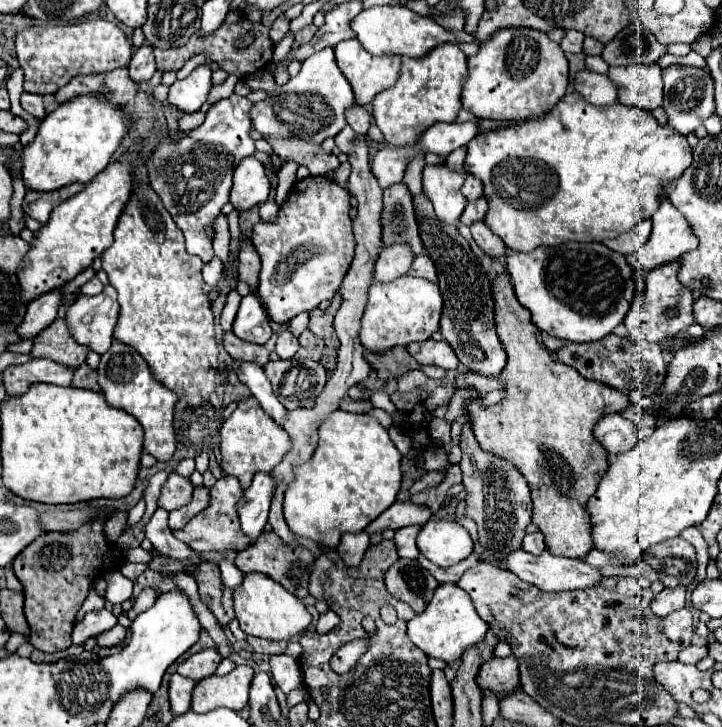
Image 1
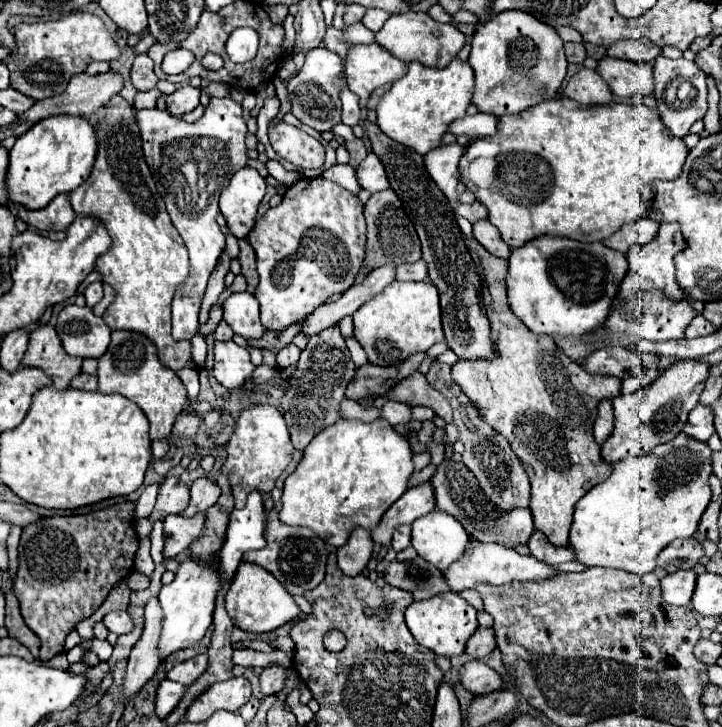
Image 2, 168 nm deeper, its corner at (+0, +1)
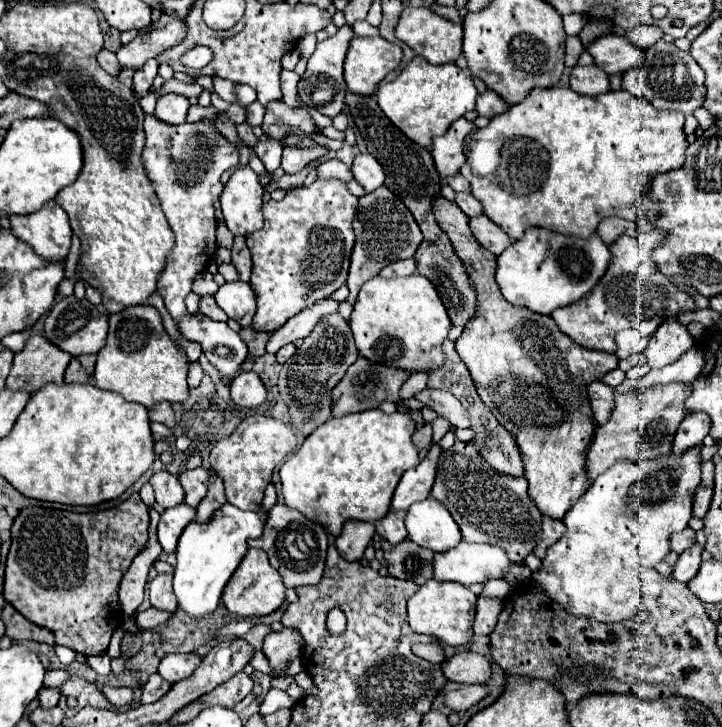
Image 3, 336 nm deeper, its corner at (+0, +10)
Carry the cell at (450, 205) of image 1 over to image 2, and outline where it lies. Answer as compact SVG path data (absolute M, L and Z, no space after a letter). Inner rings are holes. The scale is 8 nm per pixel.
M454 143L454 145L442 145L432 149L430 153L424 155L424 165L428 169L428 175L432 181L438 185L438 189L448 197L448 201L458 201L458 191L456 185L460 181L460 171L458 171L458 161L462 157L464 149Z

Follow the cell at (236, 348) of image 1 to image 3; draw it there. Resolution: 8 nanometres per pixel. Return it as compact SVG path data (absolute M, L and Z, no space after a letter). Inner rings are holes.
M202 296L202 298L200 298L200 312L206 314L206 316L210 316L212 320L220 320L220 322L226 322L226 320L228 320L228 318L224 316L224 312L216 306L216 302L214 302L212 296Z

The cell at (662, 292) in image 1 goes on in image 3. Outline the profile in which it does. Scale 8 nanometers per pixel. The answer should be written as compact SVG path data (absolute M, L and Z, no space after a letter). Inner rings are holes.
M668 318L668 322L660 324L660 328L650 338L650 344L646 348L648 366L664 368L676 362L692 346L694 346L694 338L688 334L686 326L678 324L674 318Z

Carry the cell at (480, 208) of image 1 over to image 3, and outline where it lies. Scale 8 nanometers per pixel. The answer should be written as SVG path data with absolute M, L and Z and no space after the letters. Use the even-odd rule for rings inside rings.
M458 192L454 202L460 206L460 210L462 210L468 218L482 214L482 204L480 204L470 192Z

